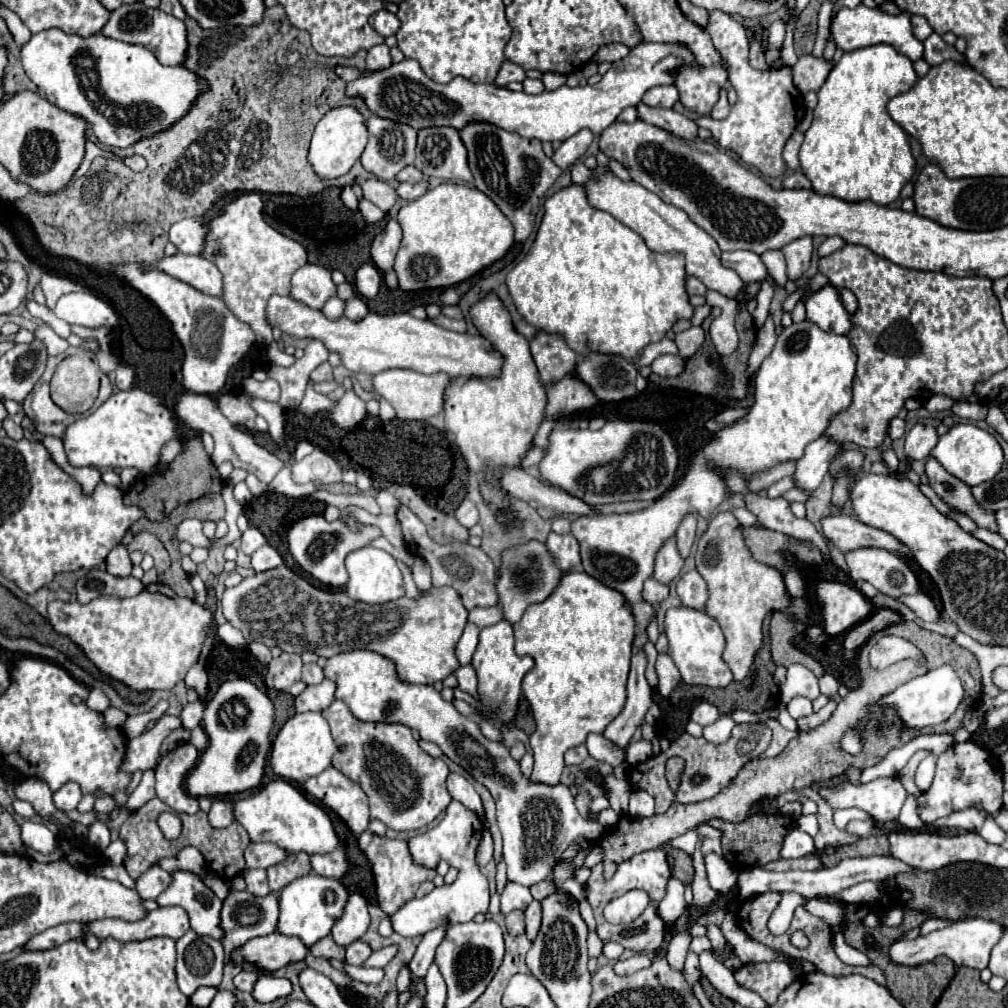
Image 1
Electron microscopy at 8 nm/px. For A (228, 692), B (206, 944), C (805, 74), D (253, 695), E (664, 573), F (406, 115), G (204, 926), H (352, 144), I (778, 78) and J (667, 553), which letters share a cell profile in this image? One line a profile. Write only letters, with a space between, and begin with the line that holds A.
A D
B
C
E J
F
G
H
I

